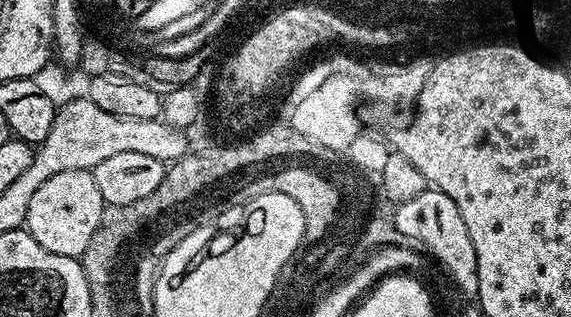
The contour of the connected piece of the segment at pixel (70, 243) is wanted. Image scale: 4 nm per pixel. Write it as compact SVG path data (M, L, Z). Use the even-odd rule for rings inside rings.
M86 169L62 171L62 175L54 175L54 179L46 179L46 183L38 187L36 196L40 199L32 202L28 221L38 243L42 243L46 251L54 251L54 255L80 259L99 229L105 209L104 200L98 191L98 183L92 172ZM43 197L61 197L64 201L43 201Z

